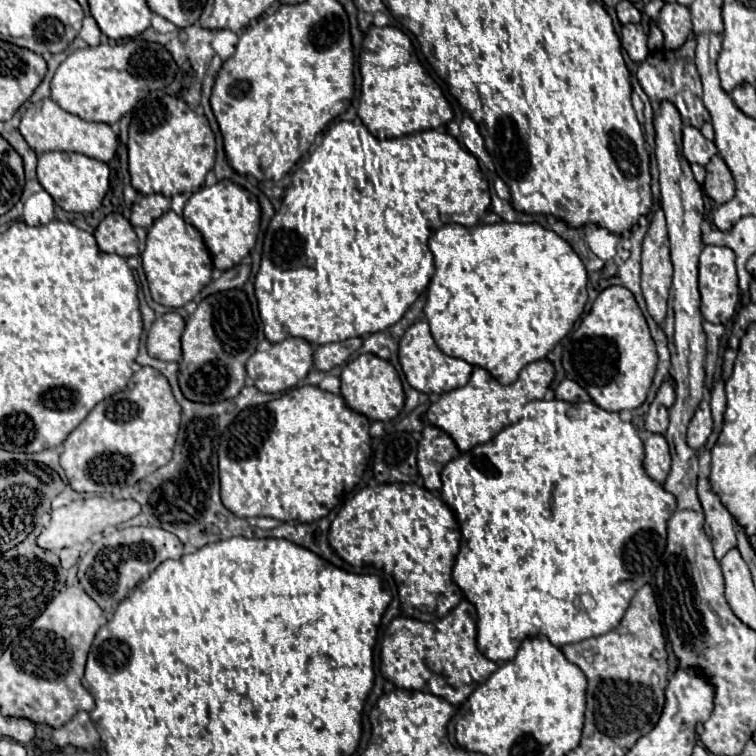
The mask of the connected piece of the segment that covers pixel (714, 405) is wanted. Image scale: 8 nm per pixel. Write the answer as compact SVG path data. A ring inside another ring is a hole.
M719 378L715 382L715 388L711 392L711 414L713 414L713 422L715 422L715 430L709 436L709 446L715 444L717 434L721 430L721 422L723 422L723 412L725 412L725 382Z

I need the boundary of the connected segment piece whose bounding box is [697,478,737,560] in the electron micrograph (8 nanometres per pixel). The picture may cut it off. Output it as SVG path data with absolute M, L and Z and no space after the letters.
M699 480L699 502L705 512L705 532L711 538L715 558L721 560L731 548L737 548L735 544L735 522L727 508L719 502L717 494L711 492L709 480Z

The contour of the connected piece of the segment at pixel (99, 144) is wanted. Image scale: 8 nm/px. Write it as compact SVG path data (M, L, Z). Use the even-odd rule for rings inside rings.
M51 98L39 100L37 104L31 104L27 108L27 112L21 118L19 132L25 138L25 142L29 144L29 148L35 150L37 154L45 154L45 152L79 152L79 154L91 156L93 160L109 162L115 156L115 150L117 150L117 136L115 136L115 132L111 130L109 124L85 122L79 116L69 114L63 108L59 108Z

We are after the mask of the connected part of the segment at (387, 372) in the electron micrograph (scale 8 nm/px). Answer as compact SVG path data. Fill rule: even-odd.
M361 354L343 366L341 396L351 410L367 416L369 420L381 420L381 422L393 420L403 410L405 402L403 386L395 368L375 354Z

